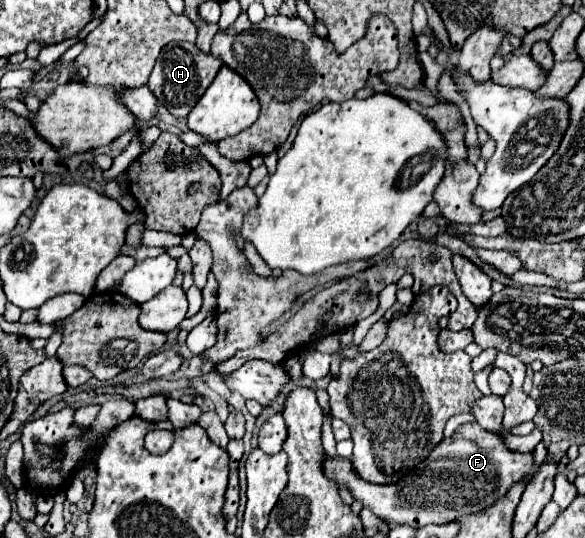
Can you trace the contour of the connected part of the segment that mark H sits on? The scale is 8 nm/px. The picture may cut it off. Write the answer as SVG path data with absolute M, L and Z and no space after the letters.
M170 42L168 46L162 48L160 58L156 60L156 66L146 86L158 98L158 102L170 110L170 114L178 118L186 118L190 110L196 106L196 102L202 98L206 88L216 78L220 66L222 66L220 58L212 54L204 54L192 42Z

